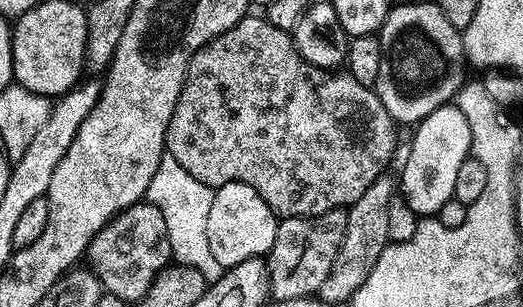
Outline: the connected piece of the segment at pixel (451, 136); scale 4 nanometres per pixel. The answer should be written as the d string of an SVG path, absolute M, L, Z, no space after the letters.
M448 104L429 112L414 127L415 135L411 138L411 147L407 150L407 159L403 162L403 186L401 182L401 197L407 201L409 208L420 216L438 215L438 210L448 201L454 199L453 184L457 181L457 172L461 164L471 154L471 133L468 121L461 116L458 105Z

